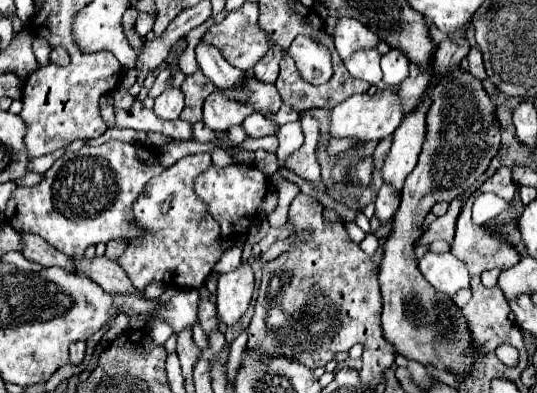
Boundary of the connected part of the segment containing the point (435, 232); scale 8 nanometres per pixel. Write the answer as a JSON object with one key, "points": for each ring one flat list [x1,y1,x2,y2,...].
{"points":[[455,198,455,200,449,204,447,214,439,216,427,230,423,230,423,234,417,238,415,244,417,244,417,246,419,246,419,244,431,244,431,242,435,242,435,240,447,240,447,242,451,242,451,238,453,238,455,234,455,220,457,220,457,216,459,216,459,212,461,212,463,202,465,202,465,198]]}

